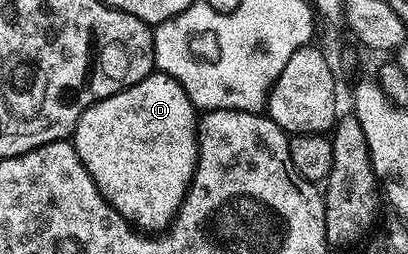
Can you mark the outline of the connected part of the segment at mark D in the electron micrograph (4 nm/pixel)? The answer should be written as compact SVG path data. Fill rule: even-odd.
M155 71L149 73L144 79L140 79L140 83L132 83L132 87L128 87L116 95L108 95L104 99L100 99L92 107L88 107L88 111L84 111L84 115L80 115L80 119L76 123L72 134L72 144L76 155L80 155L80 163L84 163L88 175L96 183L96 187L99 193L102 194L102 198L105 199L125 221L130 222L131 226L137 227L142 231L150 231L146 229L158 229L157 231L162 231L169 226L170 222L173 221L178 213L178 208L182 206L182 200L185 199L186 193L189 191L190 184L194 178L194 172L198 166L199 120L199 114L196 112L194 104L188 99L184 87L180 87L180 83L176 83L176 79L172 79L167 73Z

